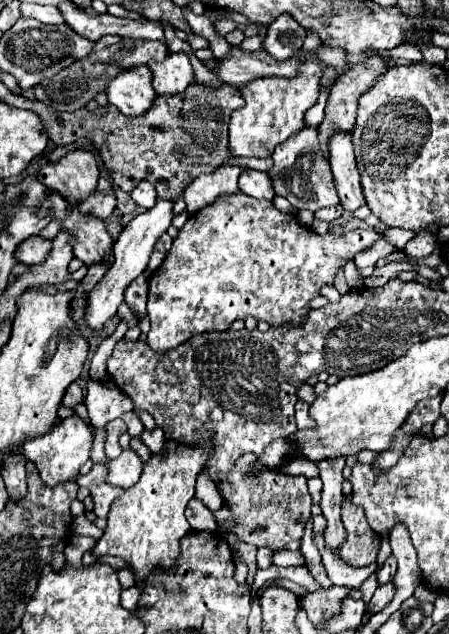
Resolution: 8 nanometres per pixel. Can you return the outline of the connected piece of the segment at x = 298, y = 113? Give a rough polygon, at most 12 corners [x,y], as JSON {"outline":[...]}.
{"outline":[[322,66],[244,84],[232,156],[268,158],[304,128]]}

